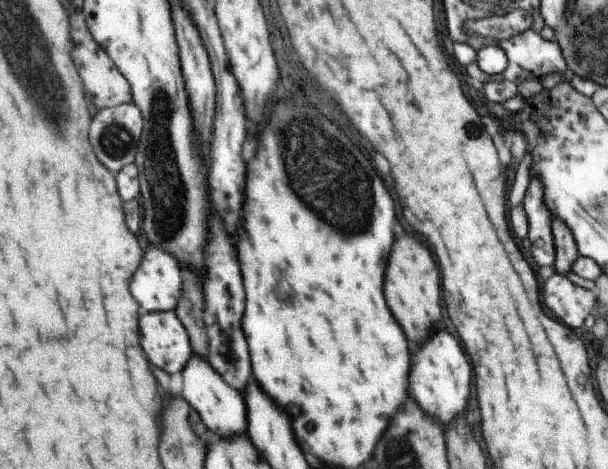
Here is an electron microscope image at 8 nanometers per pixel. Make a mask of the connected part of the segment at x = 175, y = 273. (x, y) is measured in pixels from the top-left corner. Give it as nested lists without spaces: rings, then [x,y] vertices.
[[[151,244],[143,268],[133,280],[133,294],[147,312],[177,310],[185,294],[185,278],[181,262],[165,248]]]

